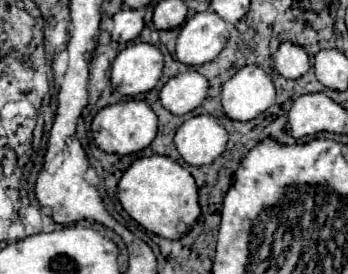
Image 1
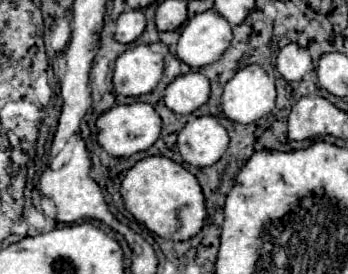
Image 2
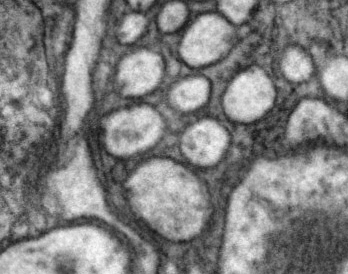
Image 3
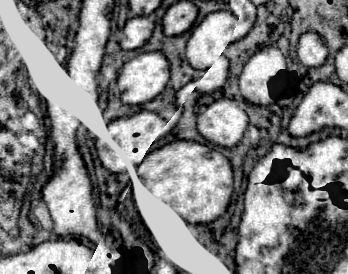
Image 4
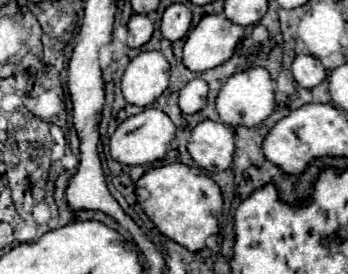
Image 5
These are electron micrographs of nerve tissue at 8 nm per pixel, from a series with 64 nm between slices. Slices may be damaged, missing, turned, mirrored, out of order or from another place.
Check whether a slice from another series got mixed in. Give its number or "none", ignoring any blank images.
none

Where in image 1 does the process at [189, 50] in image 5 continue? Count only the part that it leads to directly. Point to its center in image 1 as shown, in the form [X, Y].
[199, 43]

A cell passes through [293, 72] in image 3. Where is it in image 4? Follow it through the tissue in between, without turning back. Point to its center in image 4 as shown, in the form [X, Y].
[312, 51]

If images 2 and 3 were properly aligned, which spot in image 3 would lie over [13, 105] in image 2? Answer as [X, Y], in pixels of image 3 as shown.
[13, 105]

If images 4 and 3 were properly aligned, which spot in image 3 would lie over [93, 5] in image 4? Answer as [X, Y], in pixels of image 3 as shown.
[92, 0]

